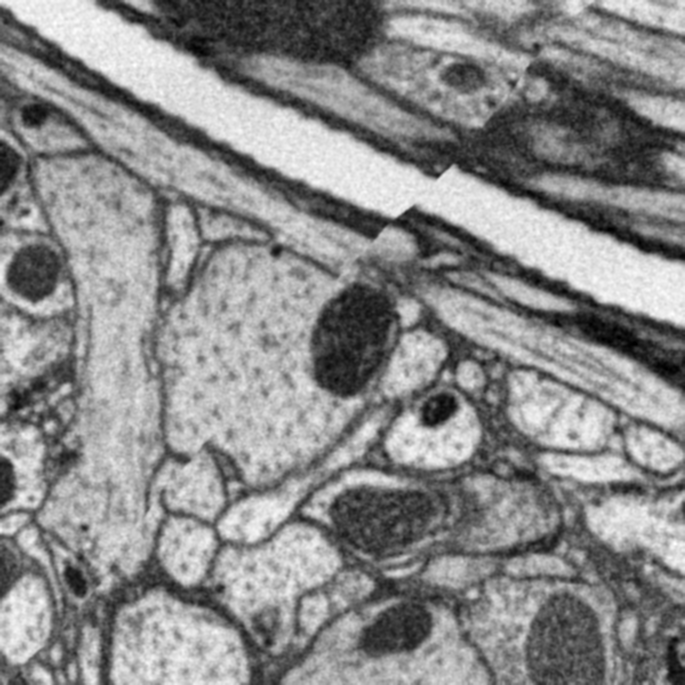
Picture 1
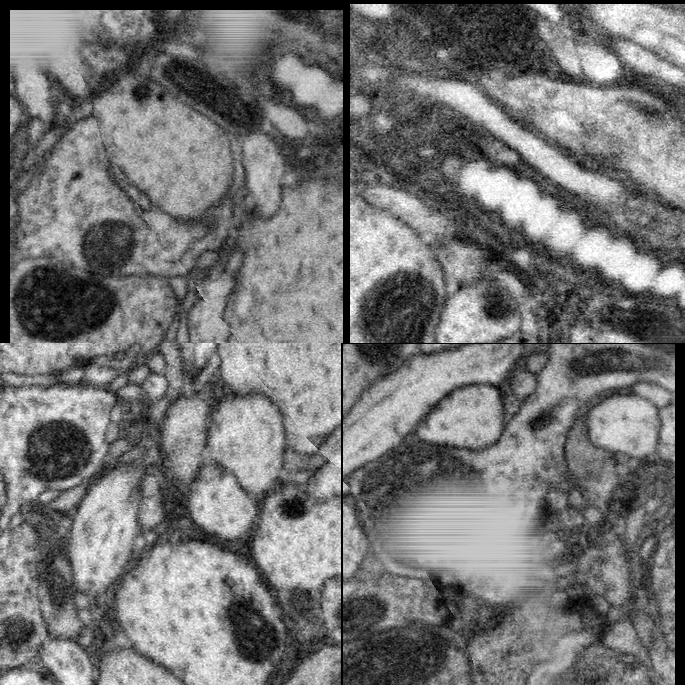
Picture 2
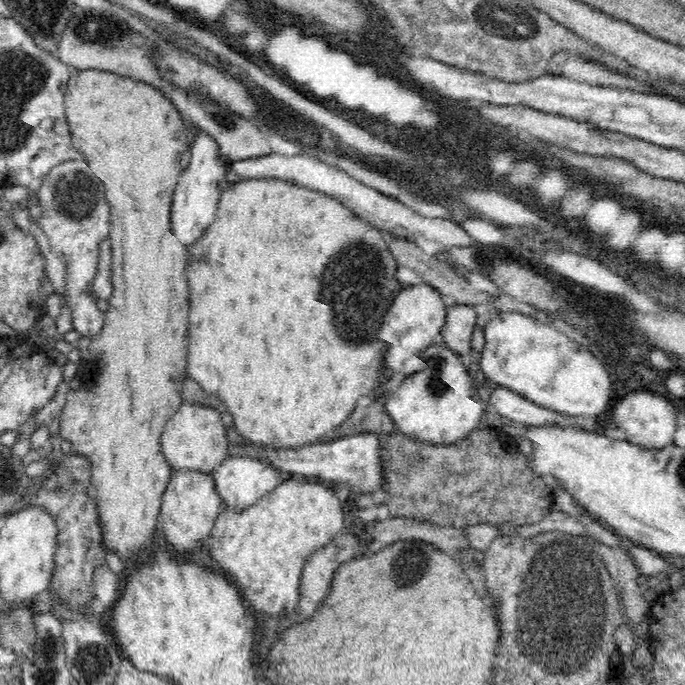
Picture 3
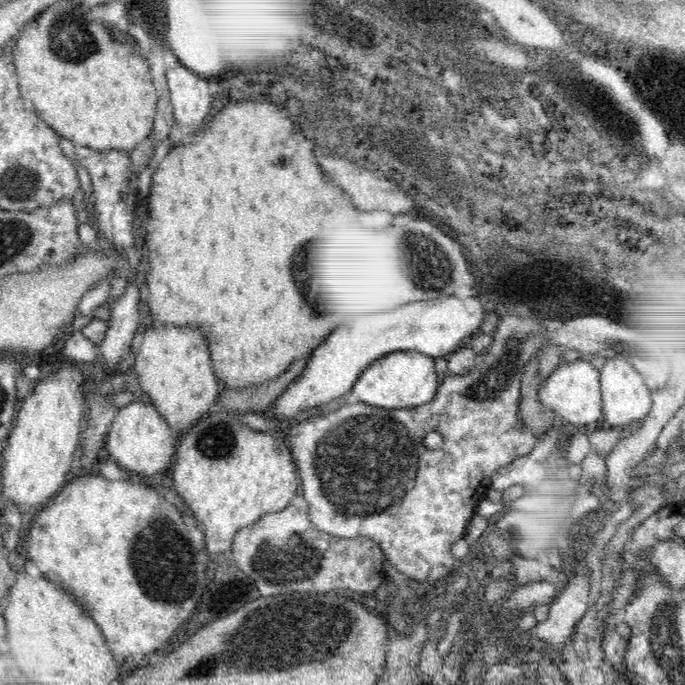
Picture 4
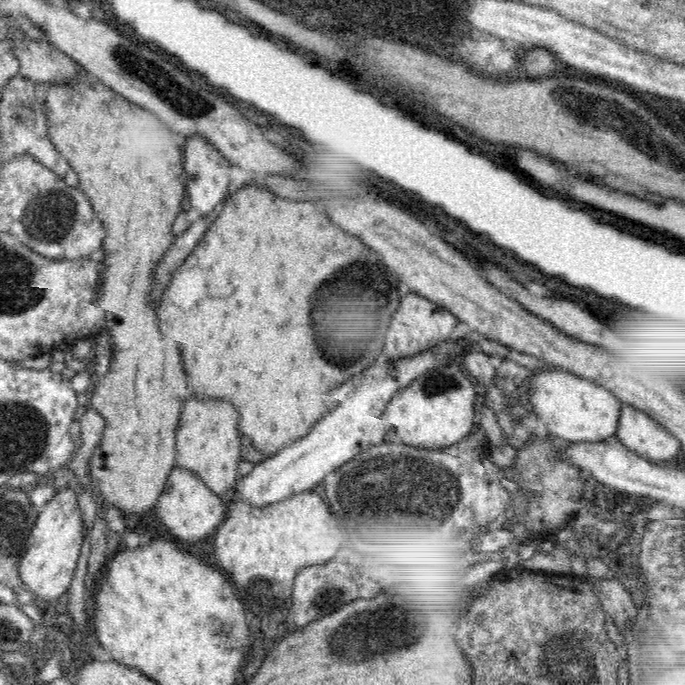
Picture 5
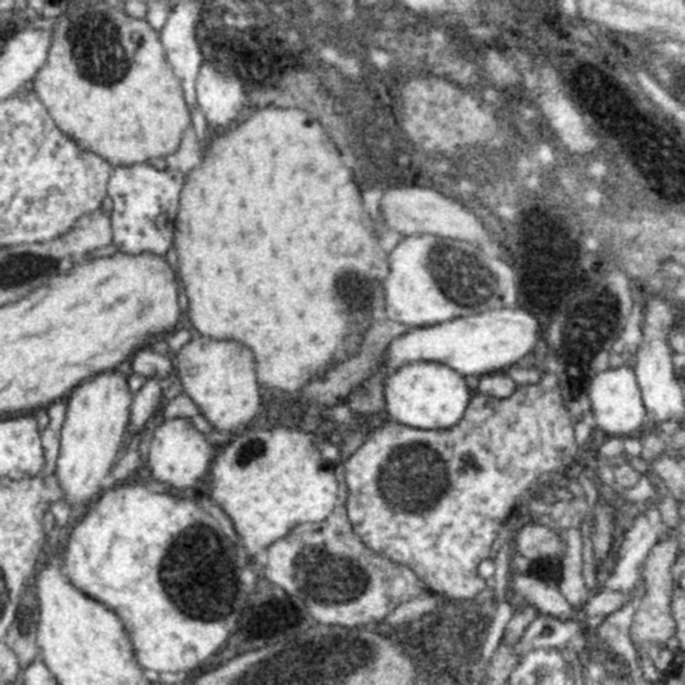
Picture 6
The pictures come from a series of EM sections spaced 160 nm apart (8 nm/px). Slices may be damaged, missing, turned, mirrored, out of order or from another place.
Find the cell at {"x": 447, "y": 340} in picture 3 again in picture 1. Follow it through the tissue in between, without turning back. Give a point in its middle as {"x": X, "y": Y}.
{"x": 472, "y": 376}

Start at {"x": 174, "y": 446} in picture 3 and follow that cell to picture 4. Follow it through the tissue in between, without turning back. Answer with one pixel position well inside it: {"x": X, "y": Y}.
{"x": 173, "y": 365}

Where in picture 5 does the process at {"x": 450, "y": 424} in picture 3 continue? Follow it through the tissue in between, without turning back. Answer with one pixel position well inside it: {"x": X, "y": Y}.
{"x": 437, "y": 411}

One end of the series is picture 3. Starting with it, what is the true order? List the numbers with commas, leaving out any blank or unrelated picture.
3, 1, 5, 2, 4, 6

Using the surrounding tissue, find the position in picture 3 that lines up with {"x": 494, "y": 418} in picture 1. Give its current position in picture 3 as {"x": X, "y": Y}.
{"x": 491, "y": 368}

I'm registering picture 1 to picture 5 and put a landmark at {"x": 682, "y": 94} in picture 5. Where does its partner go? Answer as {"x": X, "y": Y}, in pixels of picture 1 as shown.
{"x": 672, "y": 96}

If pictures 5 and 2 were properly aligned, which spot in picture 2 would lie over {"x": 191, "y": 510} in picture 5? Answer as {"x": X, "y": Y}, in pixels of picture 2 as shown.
{"x": 226, "y": 529}

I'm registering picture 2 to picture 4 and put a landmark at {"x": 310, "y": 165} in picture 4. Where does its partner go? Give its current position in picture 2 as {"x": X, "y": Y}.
{"x": 384, "y": 201}

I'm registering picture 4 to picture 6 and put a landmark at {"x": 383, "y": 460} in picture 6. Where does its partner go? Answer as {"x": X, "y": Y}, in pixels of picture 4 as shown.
{"x": 346, "y": 438}

